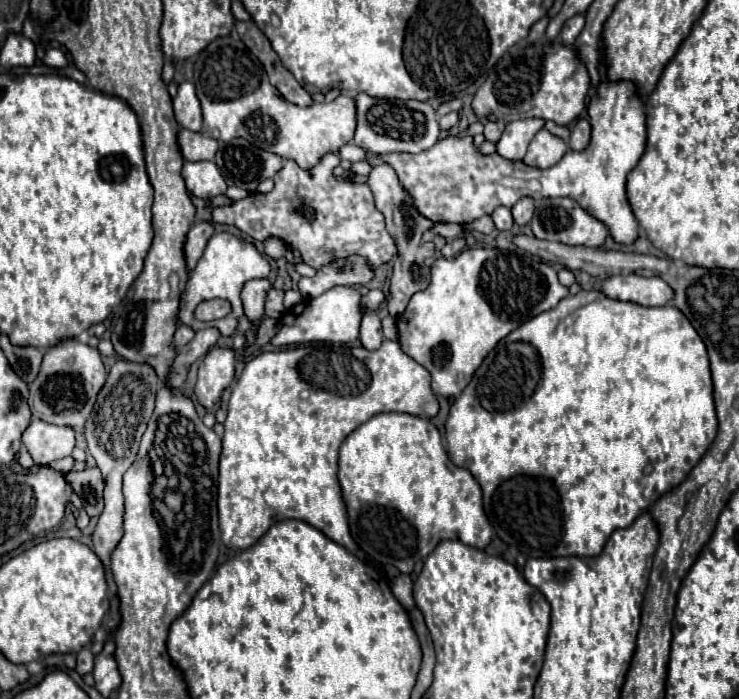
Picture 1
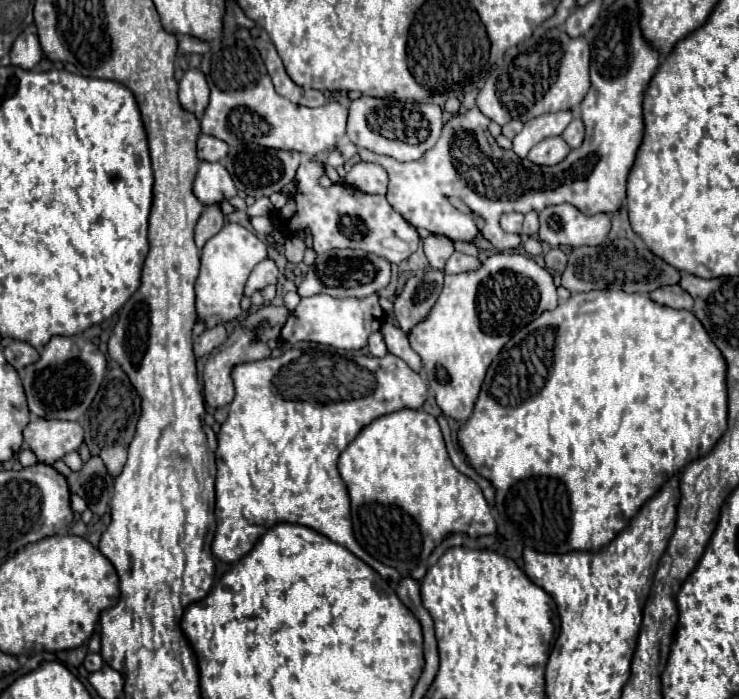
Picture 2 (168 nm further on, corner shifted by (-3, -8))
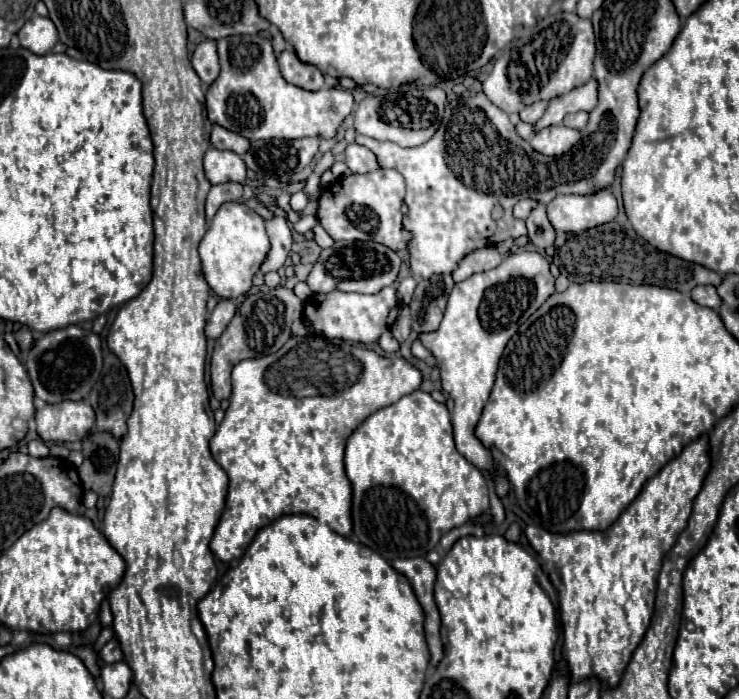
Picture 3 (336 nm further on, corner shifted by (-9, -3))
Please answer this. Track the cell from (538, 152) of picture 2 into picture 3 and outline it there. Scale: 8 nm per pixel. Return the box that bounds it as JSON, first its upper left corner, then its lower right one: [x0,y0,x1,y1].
[531,124,581,156]

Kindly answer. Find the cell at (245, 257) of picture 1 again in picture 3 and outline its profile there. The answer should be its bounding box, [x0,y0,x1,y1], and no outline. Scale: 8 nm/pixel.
[199,202,269,298]

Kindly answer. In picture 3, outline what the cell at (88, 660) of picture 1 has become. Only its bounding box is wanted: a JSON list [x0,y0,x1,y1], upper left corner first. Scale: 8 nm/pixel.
[101,638,123,664]

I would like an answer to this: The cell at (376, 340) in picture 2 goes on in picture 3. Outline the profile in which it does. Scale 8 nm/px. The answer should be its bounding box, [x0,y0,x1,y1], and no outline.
[379,330,399,354]

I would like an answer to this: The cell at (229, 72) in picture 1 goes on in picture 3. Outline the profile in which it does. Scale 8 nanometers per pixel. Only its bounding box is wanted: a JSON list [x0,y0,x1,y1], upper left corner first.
[207,36,353,140]

